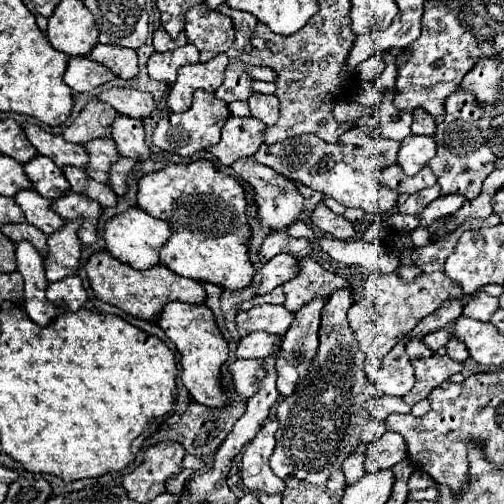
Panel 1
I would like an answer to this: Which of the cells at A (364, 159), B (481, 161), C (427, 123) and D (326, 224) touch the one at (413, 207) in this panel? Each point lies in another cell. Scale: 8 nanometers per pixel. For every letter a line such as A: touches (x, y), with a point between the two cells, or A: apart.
A: touches (396, 202)
B: touches (440, 187)
C: apart
D: apart

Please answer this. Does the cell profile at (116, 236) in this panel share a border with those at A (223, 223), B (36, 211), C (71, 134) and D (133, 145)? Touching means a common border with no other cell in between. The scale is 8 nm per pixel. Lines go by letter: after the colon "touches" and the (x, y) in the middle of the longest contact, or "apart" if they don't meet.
A: touches (161, 220)
B: apart
C: apart
D: apart

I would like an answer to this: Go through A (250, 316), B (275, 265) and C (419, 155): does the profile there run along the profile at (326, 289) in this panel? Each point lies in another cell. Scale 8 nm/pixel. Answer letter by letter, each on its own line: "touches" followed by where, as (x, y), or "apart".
A: touches (287, 309)
B: touches (294, 276)
C: apart

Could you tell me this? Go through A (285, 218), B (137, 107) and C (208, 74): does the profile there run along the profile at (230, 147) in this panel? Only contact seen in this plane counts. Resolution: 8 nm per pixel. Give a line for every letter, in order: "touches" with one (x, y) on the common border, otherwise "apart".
A: touches (241, 158)
B: apart
C: apart

